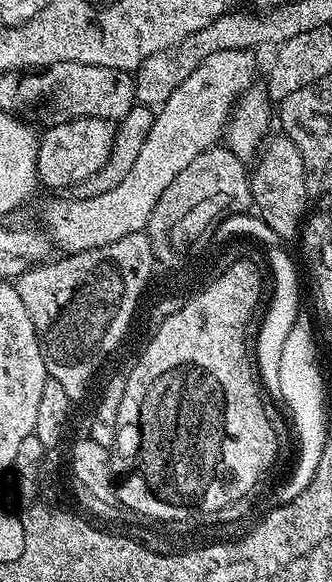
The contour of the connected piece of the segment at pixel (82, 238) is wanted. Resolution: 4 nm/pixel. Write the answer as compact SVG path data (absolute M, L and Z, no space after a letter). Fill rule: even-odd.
M187 79L172 91L170 97L156 110L153 126L139 150L135 164L119 187L111 187L111 191L103 191L103 195L95 195L91 199L79 199L72 195L53 195L50 201L41 205L41 221L45 224L44 232L61 248L62 254L82 253L95 247L107 247L107 243L115 243L115 239L123 239L123 235L142 232L151 219L151 211L155 211L155 203L159 203L159 195L171 187L175 175L179 175L193 159L203 151L212 148L226 132L233 106L229 99L219 99L219 95L207 95L207 89L193 89L193 81Z

